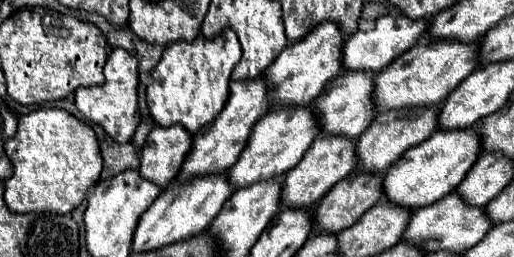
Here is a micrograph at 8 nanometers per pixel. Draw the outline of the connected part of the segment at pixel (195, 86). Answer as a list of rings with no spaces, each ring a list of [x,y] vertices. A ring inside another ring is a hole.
[[[231,27],[221,29],[213,39],[197,35],[193,41],[171,43],[153,69],[153,79],[147,87],[147,105],[155,123],[161,127],[179,123],[189,133],[197,133],[201,127],[209,125],[227,103],[231,71],[239,59],[241,45]]]

